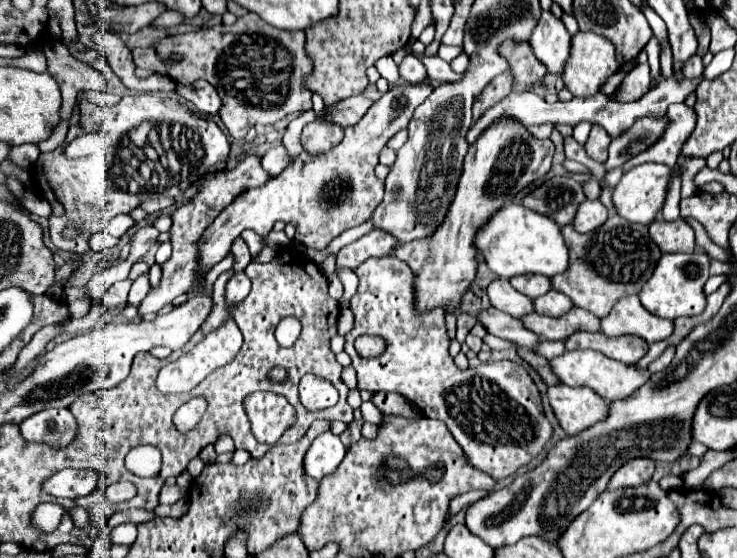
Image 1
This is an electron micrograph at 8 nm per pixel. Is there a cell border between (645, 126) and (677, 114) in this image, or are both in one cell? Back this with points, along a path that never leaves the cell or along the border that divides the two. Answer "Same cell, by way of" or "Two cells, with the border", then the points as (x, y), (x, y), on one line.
Two cells, with the border (628, 165), (632, 157), (647, 151), (664, 136), (666, 127), (668, 127), (668, 116), (666, 114)

